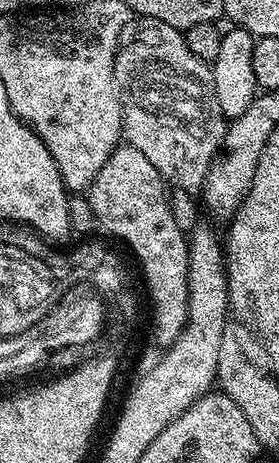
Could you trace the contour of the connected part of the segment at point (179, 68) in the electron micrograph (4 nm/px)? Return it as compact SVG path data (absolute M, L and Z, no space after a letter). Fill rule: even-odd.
M145 18L141 22L142 26L122 41L118 52L117 59L113 61L113 79L117 82L117 89L121 100L121 129L123 138L128 145L139 148L139 152L143 152L143 156L147 156L147 160L151 160L151 164L155 164L155 168L163 176L168 176L176 187L186 191L200 191L205 185L205 177L209 171L209 165L213 163L213 159L217 157L223 140L225 139L225 128L227 120L223 116L223 112L219 108L219 104L215 100L215 84L213 83L213 71L210 63L199 60L199 56L195 56L195 52L191 52L191 48L187 48L187 40L182 31L176 30L170 24L161 23L157 19Z

